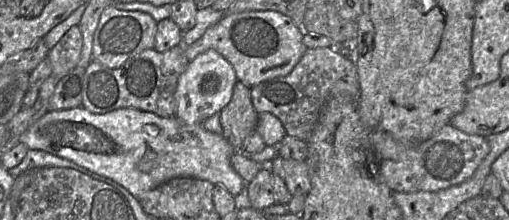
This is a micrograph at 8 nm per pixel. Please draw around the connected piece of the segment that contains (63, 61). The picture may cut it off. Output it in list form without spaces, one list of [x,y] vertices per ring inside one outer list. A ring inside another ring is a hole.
[[[78,25],[72,26],[49,50],[48,59],[52,75],[62,78],[79,63],[83,47],[83,37]]]

